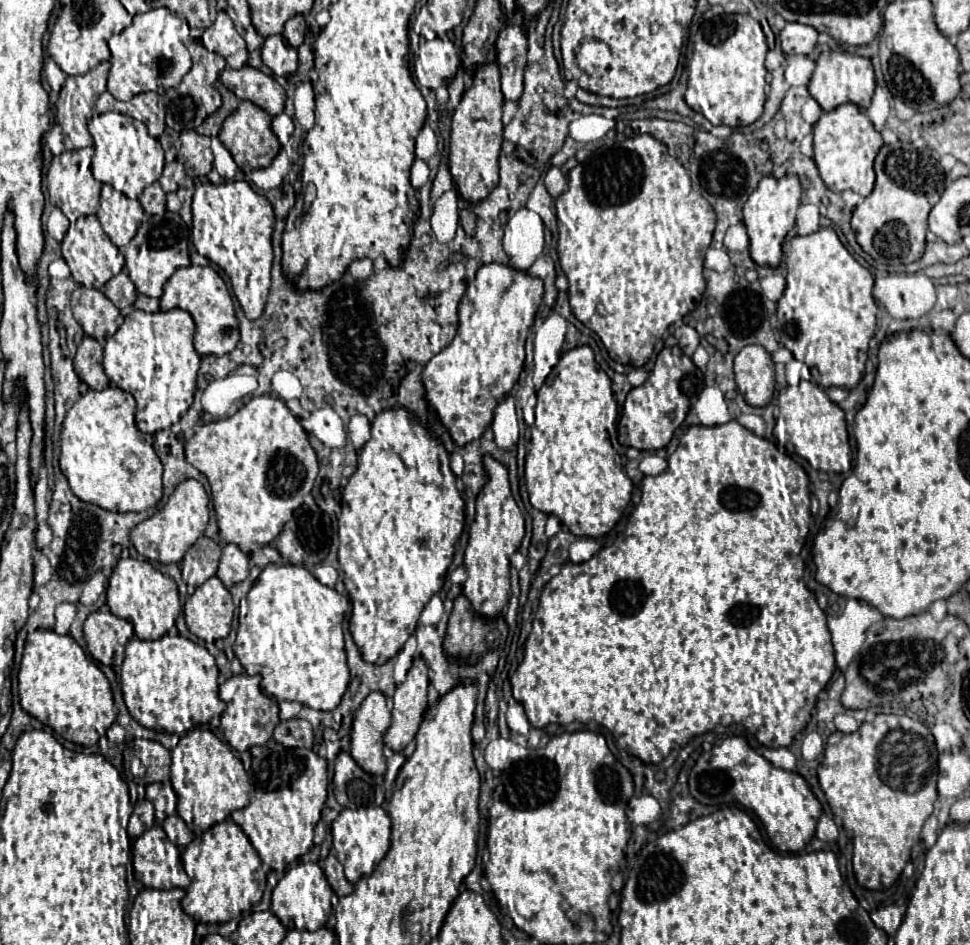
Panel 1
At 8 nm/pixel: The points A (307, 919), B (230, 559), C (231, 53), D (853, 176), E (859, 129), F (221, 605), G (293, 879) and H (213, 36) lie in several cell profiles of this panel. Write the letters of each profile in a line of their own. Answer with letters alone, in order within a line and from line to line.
A G
B
C H
D E
F

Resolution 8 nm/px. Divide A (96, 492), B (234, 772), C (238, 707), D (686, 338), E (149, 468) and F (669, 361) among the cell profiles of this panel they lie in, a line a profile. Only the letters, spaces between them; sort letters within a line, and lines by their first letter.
A E
B
C
D
F

